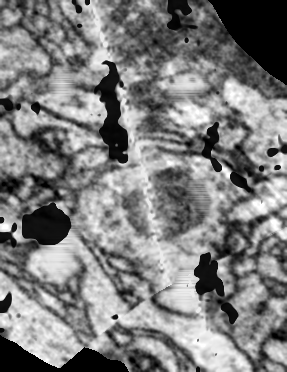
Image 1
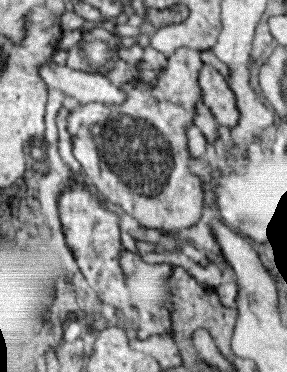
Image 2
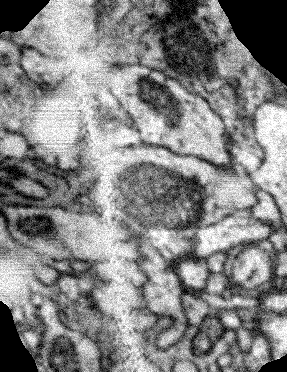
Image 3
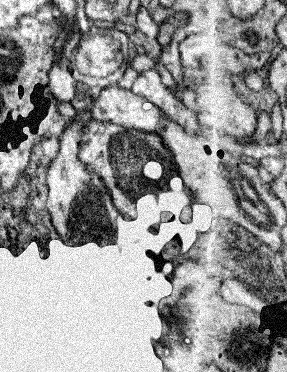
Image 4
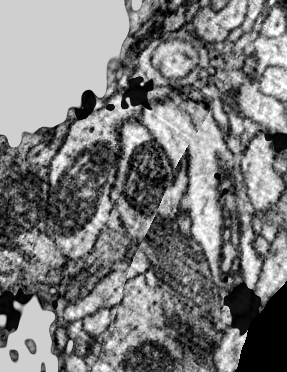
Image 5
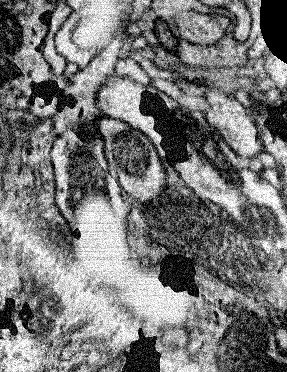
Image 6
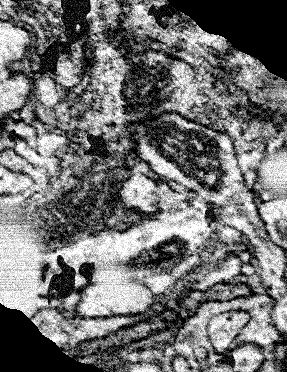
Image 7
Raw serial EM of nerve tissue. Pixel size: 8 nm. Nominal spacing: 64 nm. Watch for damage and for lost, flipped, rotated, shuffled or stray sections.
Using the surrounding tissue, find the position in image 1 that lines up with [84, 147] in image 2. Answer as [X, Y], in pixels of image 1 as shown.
[199, 166]

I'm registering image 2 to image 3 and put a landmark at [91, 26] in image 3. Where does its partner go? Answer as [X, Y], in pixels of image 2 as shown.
[108, 341]

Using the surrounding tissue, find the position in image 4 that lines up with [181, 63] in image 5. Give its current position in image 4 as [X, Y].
[107, 54]

